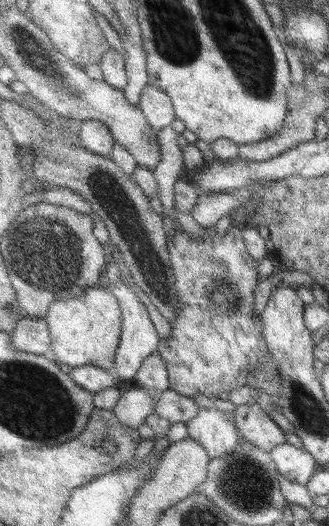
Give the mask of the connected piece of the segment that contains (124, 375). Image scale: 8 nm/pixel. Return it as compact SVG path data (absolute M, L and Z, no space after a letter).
M120 279L120 282L115 286L107 287L110 288L110 291L115 292L115 296L119 299L123 312L123 332L121 334L118 351L116 352L114 373L118 380L135 378L144 360L157 353L160 347L160 340L162 339L158 335L157 328L154 326L154 322L152 322L146 306L142 304L142 300L138 300L138 298L130 292L132 288L130 288L126 282L122 282L122 279Z

